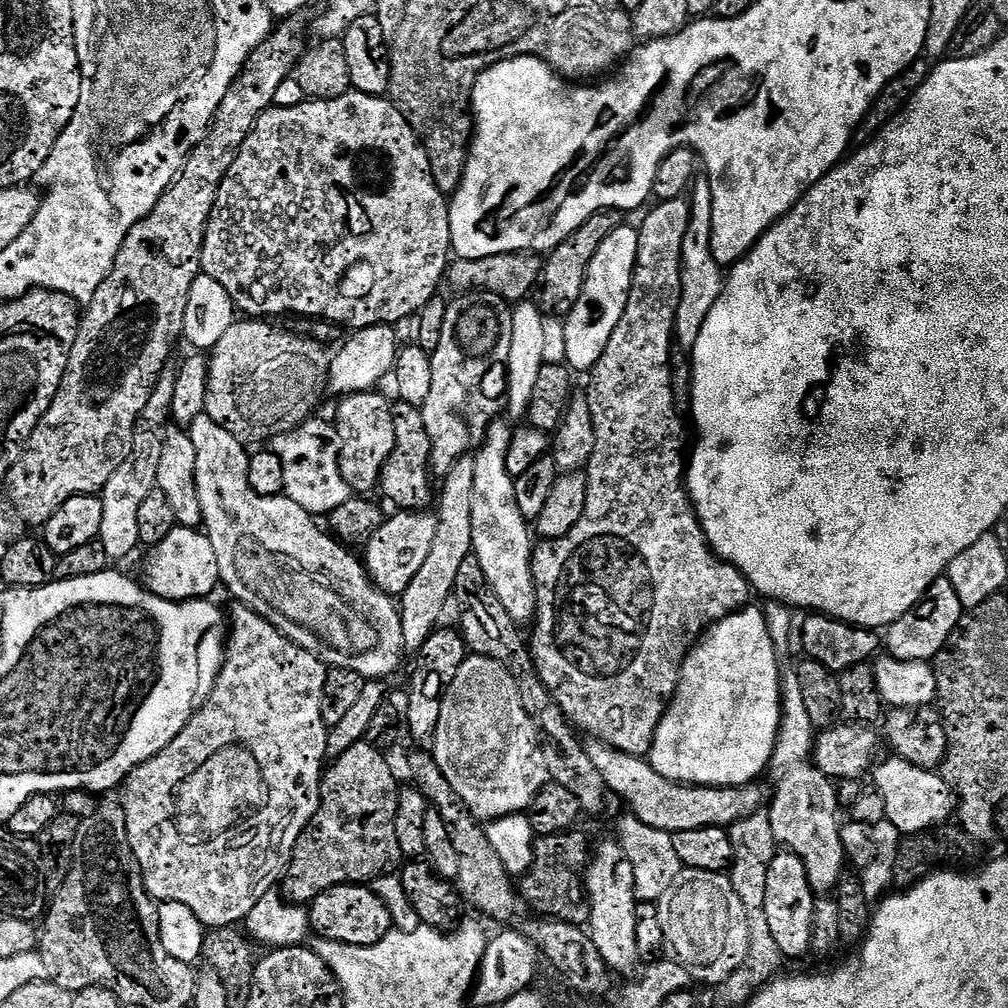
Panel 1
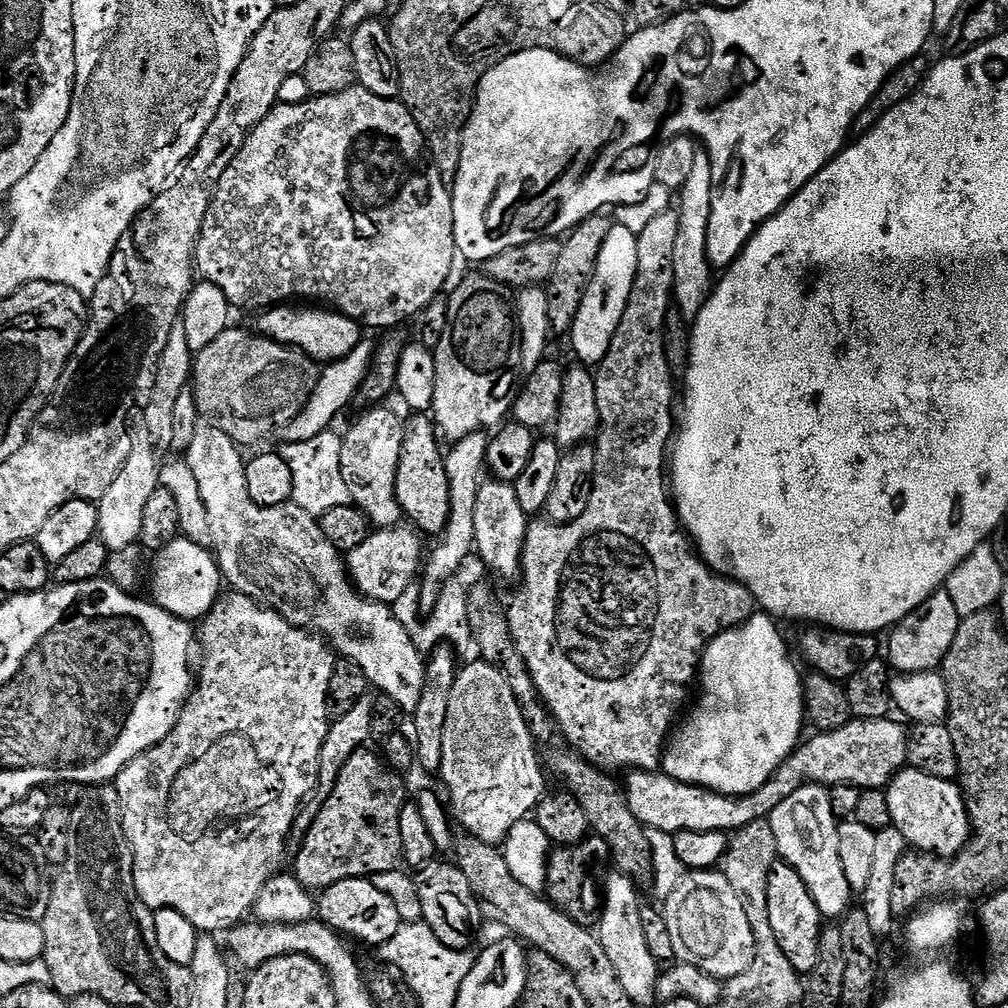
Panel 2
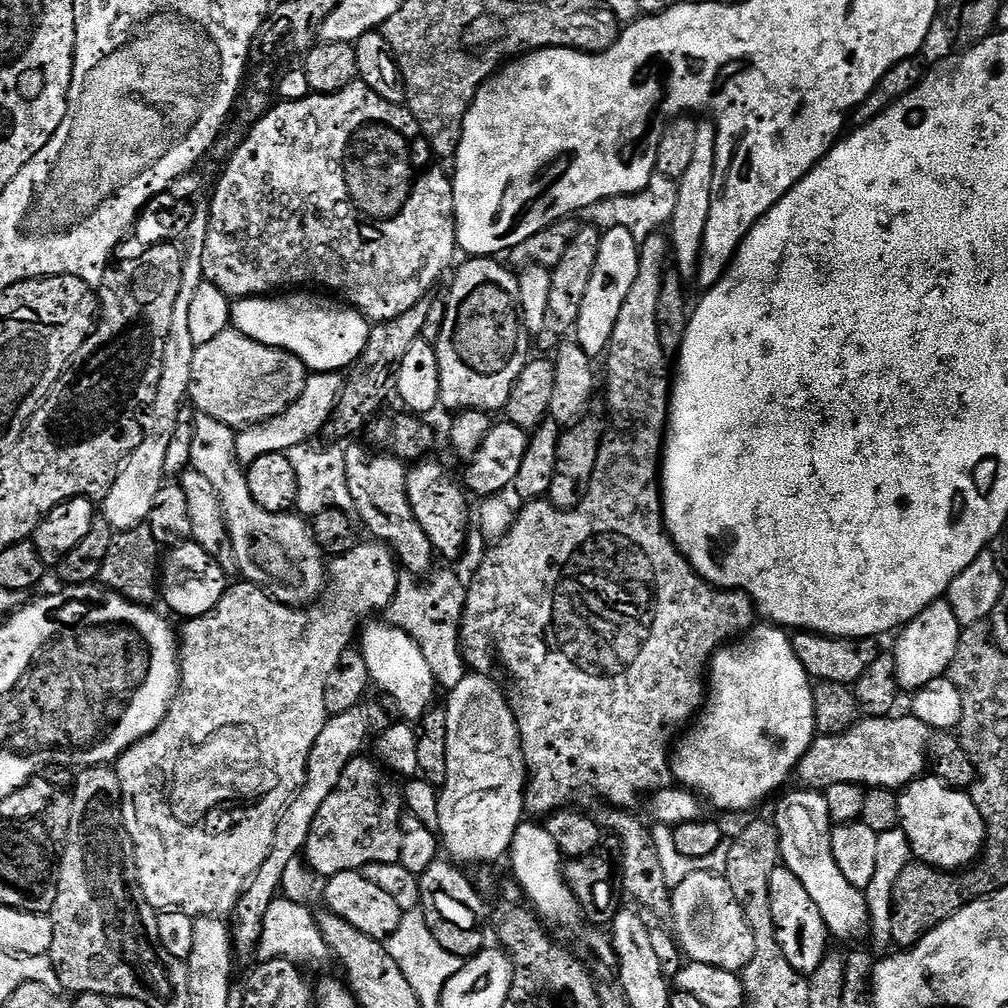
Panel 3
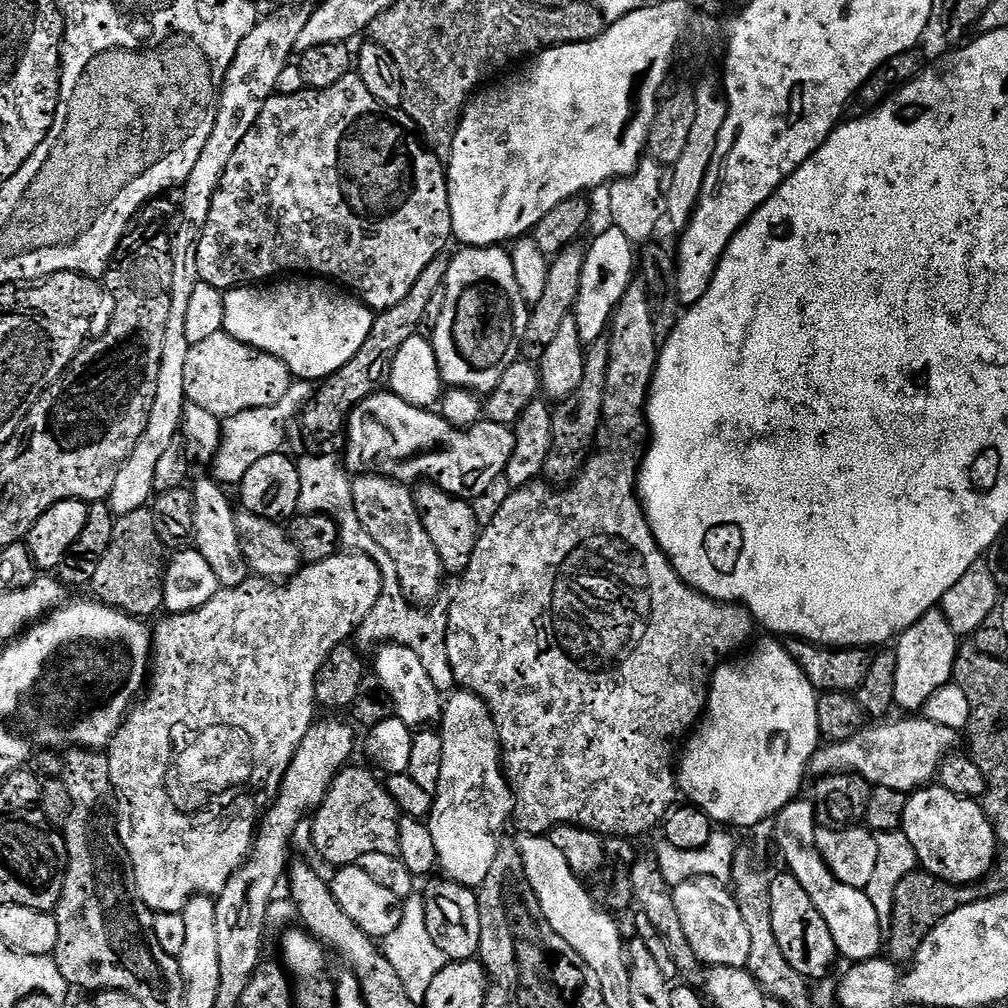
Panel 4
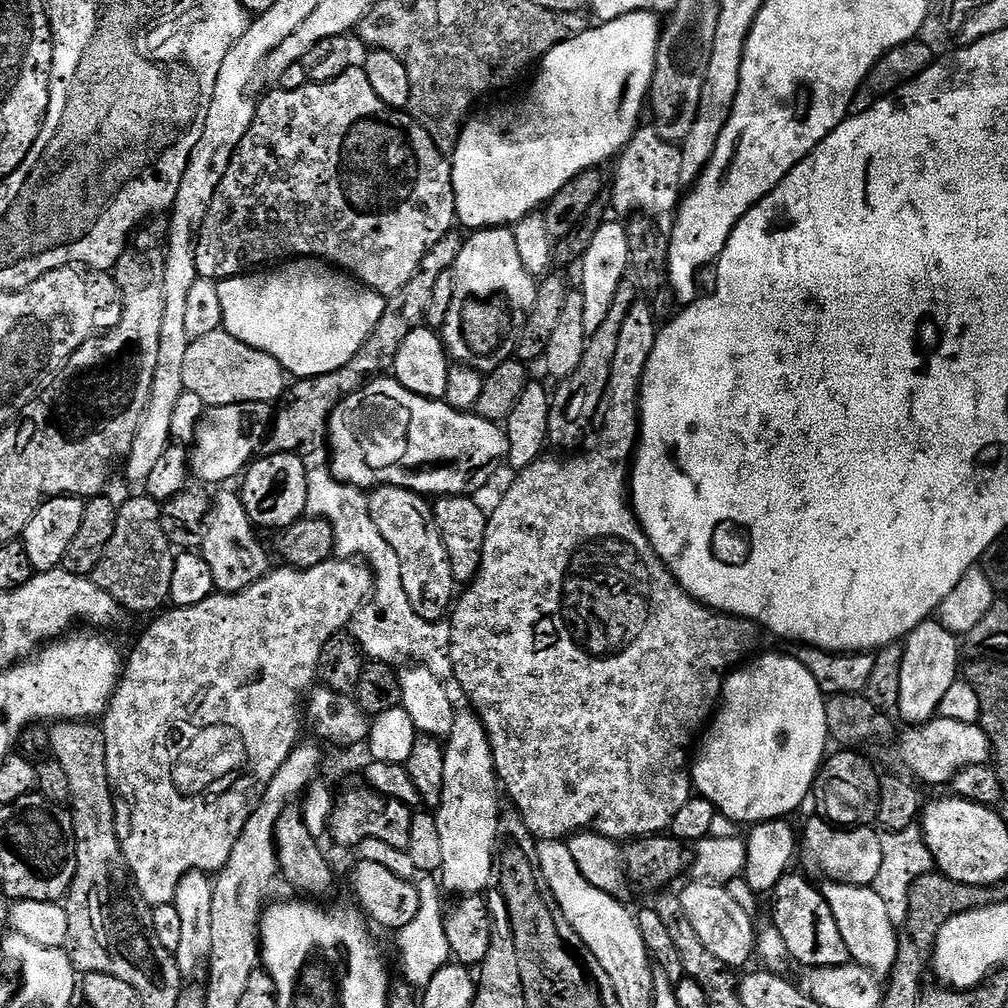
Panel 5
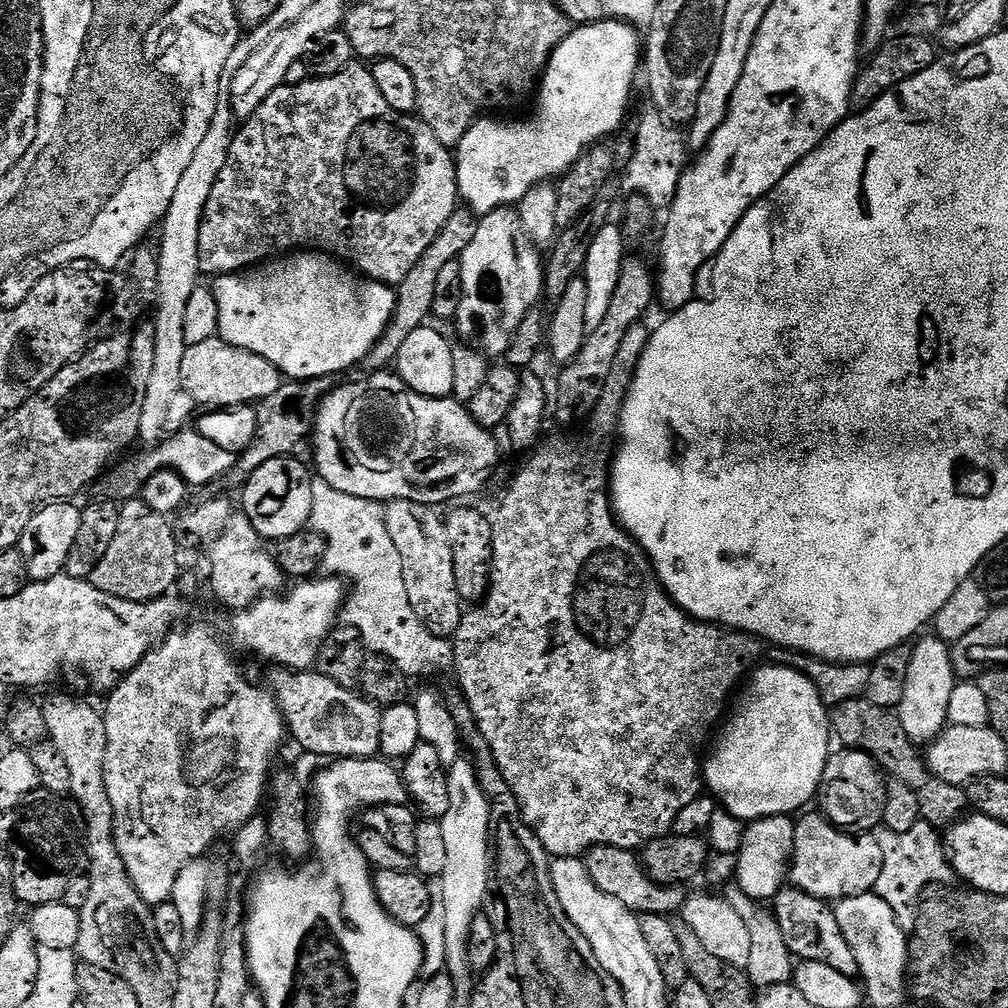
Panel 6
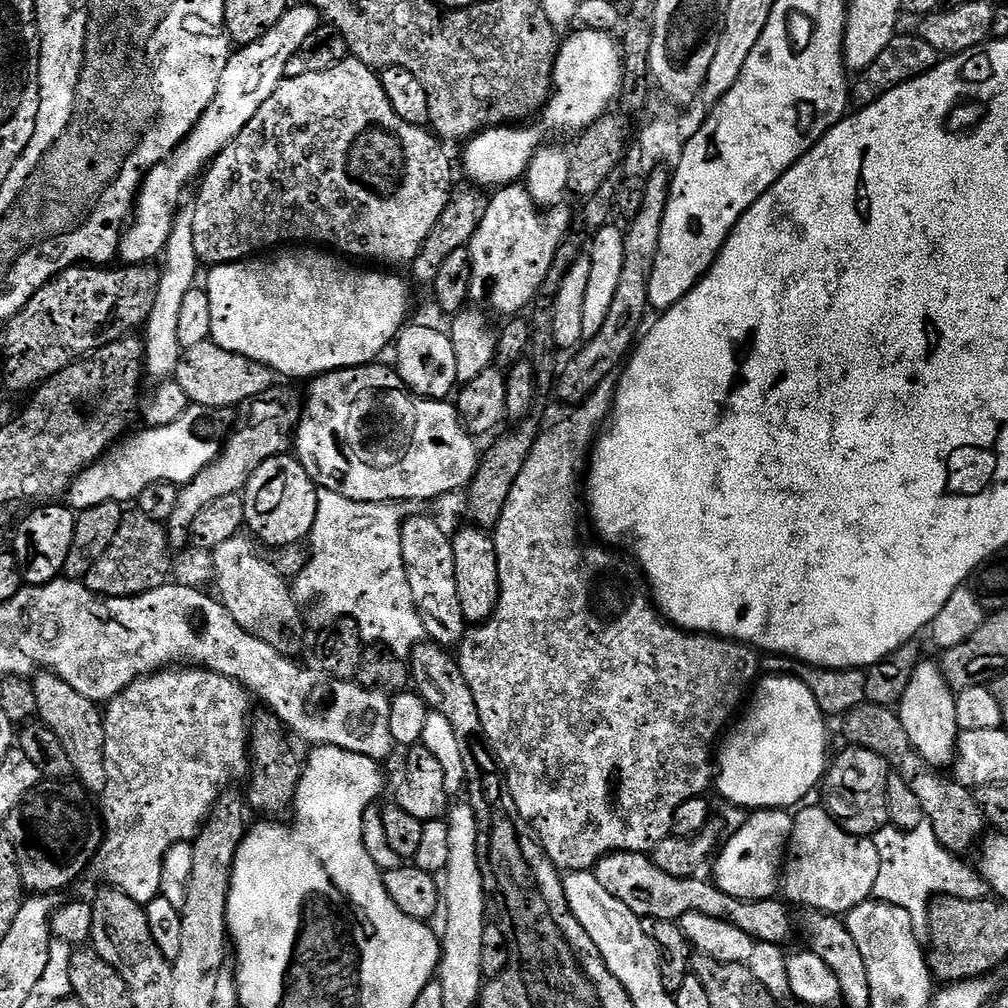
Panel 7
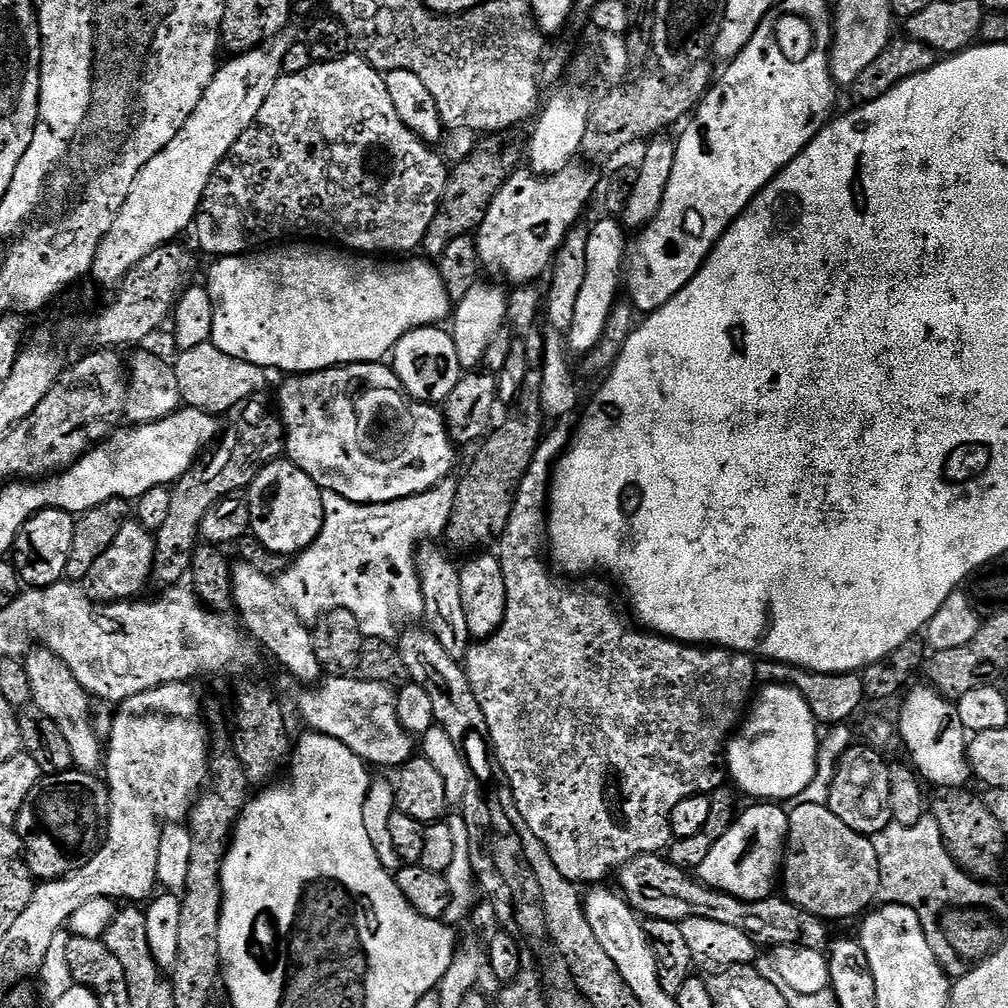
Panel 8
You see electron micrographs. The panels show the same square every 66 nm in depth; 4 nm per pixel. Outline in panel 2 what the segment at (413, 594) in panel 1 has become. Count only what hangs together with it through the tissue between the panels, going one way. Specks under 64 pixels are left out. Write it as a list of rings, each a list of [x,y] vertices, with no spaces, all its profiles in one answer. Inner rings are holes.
[[[487,431],[474,432],[455,441],[452,449],[447,449],[444,457],[444,469],[446,478],[450,484],[450,518],[446,522],[444,531],[440,533],[435,541],[436,549],[427,553],[426,563],[422,568],[422,580],[424,585],[420,588],[420,604],[424,610],[431,610],[438,602],[439,592],[448,579],[455,577],[463,566],[464,559],[473,555],[476,535],[474,534],[474,502],[478,502],[478,490],[482,483],[482,477],[486,472],[486,461],[488,459],[488,441],[490,439]]]

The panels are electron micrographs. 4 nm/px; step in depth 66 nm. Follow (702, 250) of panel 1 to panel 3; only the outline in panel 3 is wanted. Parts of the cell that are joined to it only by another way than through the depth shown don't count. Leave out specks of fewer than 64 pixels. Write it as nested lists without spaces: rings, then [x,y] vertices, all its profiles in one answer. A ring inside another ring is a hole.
[[[697,123],[698,138],[694,145],[694,155],[686,174],[675,185],[677,206],[674,207],[670,221],[670,256],[676,260],[676,268],[680,271],[679,279],[687,282],[698,272],[700,250],[704,245],[706,234],[706,218],[710,218],[710,202],[712,201],[712,187],[714,186],[714,162],[716,161],[716,125],[715,123]]]

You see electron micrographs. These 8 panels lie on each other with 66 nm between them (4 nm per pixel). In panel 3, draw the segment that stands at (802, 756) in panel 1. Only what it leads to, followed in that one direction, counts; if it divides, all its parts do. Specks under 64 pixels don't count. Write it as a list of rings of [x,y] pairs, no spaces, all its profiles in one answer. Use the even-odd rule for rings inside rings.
[[[796,790],[792,792],[780,804],[780,809],[776,812],[774,823],[776,833],[780,836],[780,858],[783,867],[790,869],[794,878],[806,886],[806,894],[814,898],[814,906],[822,914],[826,922],[829,933],[840,940],[852,940],[855,936],[860,936],[863,932],[867,933],[870,928],[868,918],[868,903],[861,889],[855,888],[846,880],[839,869],[838,862],[835,861],[834,854],[831,852],[831,831],[834,827],[827,812],[827,798],[825,793],[820,790]]]

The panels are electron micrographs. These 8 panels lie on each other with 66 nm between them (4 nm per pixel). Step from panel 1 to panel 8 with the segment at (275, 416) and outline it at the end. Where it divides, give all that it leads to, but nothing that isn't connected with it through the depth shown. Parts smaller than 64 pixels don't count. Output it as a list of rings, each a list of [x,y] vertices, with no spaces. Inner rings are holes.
[[[210,342],[180,352],[177,357],[174,367],[178,374],[181,401],[187,407],[200,411],[213,414],[231,413],[245,400],[261,395],[268,384],[269,373],[265,369],[254,366],[242,358],[230,358],[230,354],[222,354],[222,350],[218,350],[218,346]]]

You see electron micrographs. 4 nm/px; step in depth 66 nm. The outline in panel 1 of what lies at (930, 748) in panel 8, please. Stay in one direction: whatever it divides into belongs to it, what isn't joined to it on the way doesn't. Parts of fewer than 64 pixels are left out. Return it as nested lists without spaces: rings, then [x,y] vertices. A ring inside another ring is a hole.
[[[946,578],[933,582],[926,594],[902,618],[898,618],[886,629],[887,655],[899,660],[935,661],[937,654],[946,646],[950,634],[964,617],[965,608],[958,602],[958,593]]]

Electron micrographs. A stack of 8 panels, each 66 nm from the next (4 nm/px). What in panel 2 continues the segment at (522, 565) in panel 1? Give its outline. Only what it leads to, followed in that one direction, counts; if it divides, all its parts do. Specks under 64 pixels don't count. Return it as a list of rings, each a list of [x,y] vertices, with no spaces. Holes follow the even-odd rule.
[[[495,478],[481,483],[478,490],[478,502],[474,502],[475,551],[480,552],[484,564],[502,579],[508,580],[521,571],[520,555],[524,553],[524,539],[530,523],[529,513],[518,506],[518,494],[511,483]]]

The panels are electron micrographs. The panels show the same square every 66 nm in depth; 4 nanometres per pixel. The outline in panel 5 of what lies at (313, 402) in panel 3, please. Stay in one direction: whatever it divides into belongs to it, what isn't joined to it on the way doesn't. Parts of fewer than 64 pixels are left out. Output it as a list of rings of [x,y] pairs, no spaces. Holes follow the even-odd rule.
[[[238,403],[213,411],[208,429],[198,436],[196,452],[189,455],[191,475],[208,484],[220,484],[241,475],[259,453],[274,418],[272,404]]]

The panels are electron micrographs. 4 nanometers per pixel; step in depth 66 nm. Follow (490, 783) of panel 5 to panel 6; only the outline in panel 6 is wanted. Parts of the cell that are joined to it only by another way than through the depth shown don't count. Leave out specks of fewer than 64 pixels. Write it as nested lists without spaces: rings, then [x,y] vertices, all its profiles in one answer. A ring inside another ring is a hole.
[[[457,758],[448,768],[450,806],[439,819],[442,839],[446,842],[446,870],[438,877],[438,895],[446,906],[446,958],[444,967],[451,978],[457,1005],[467,1005],[474,991],[472,960],[468,957],[468,943],[472,927],[483,906],[489,899],[488,874],[490,871],[490,849],[488,827],[490,810],[488,795],[476,777],[476,765],[468,758]]]

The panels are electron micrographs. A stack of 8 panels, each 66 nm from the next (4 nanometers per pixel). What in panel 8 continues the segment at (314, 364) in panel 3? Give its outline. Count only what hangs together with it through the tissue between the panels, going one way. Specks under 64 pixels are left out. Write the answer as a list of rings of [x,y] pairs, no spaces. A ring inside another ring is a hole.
[[[284,242],[279,246],[253,250],[242,256],[219,257],[213,263],[216,265],[209,270],[208,281],[206,281],[210,302],[214,306],[214,326],[210,343],[218,346],[222,354],[230,354],[230,358],[242,358],[265,370],[277,368],[278,371],[284,372],[283,374],[320,372],[324,368],[335,368],[341,364],[375,364],[383,361],[407,332],[413,332],[415,328],[439,325],[451,317],[454,302],[443,290],[438,290],[438,280],[435,275],[420,276],[420,268],[416,264],[379,264],[376,260],[379,259],[369,258],[364,254],[349,254],[339,247],[325,246],[320,242]]]

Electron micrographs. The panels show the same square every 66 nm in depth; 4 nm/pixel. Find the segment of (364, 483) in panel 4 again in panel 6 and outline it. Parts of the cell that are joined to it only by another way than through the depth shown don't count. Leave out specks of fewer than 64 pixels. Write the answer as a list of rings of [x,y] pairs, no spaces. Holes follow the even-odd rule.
[[[394,500],[385,507],[384,524],[387,526],[387,530],[390,533],[390,538],[392,538],[394,541],[394,546],[396,546],[398,549],[398,554],[401,555],[403,581],[406,585],[406,591],[410,599],[412,610],[414,610],[414,614],[420,618],[420,620],[425,624],[426,628],[432,632],[432,634],[438,637],[449,639],[455,635],[458,626],[461,624],[464,606],[460,599],[460,595],[457,592],[457,582],[455,581],[454,577],[454,560],[453,554],[451,553],[450,538],[447,537],[444,524],[445,519],[442,516],[439,517],[435,512],[437,511],[431,505],[415,503],[413,500]]]

